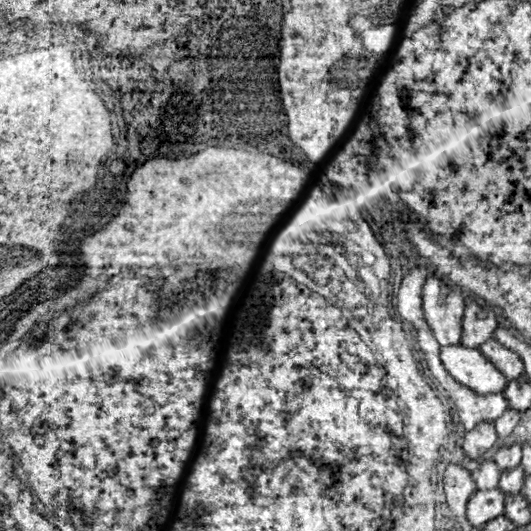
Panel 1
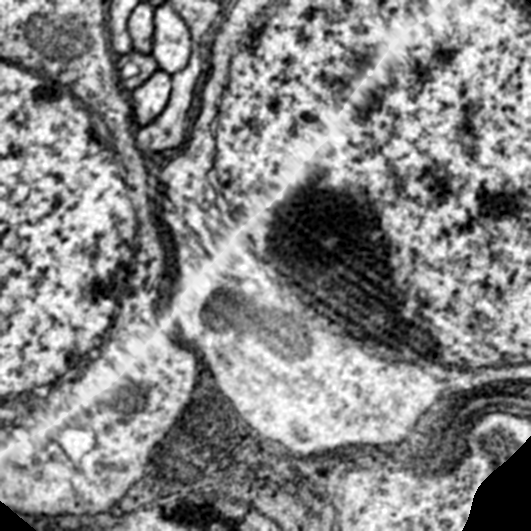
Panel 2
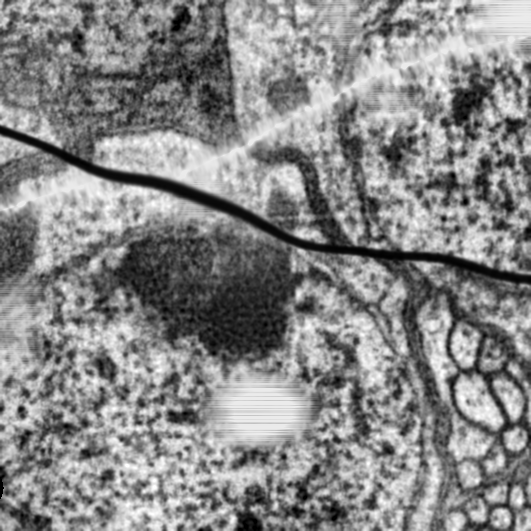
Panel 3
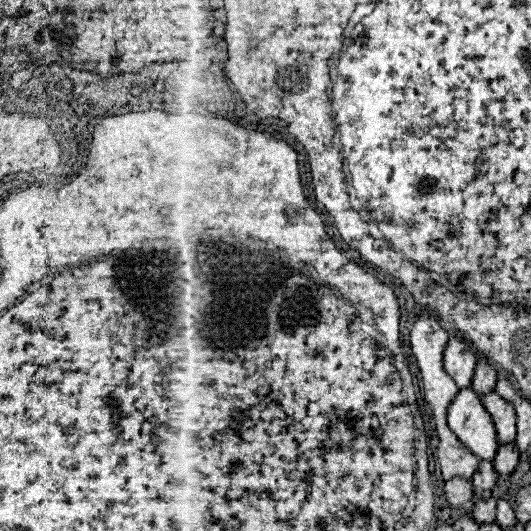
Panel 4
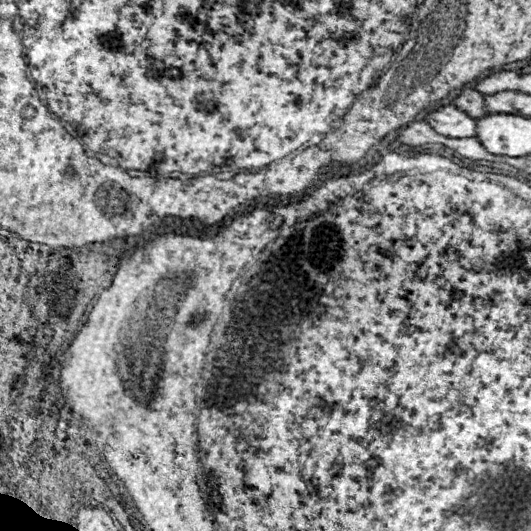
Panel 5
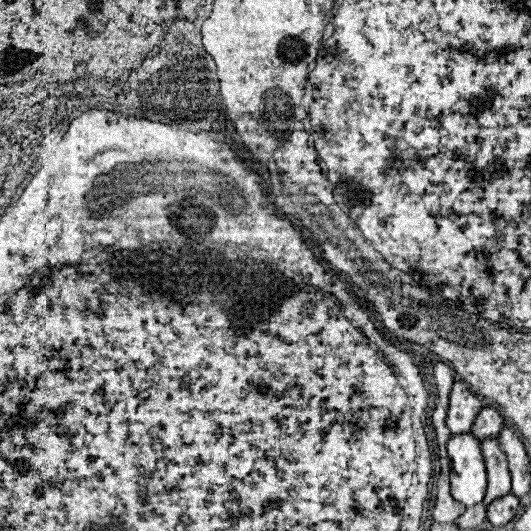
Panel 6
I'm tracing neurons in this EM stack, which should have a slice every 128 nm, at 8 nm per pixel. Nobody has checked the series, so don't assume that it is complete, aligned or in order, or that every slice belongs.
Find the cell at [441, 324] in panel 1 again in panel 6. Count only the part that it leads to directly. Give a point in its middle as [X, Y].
[465, 406]

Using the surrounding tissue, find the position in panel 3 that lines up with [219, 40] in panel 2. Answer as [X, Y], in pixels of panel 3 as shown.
[440, 418]

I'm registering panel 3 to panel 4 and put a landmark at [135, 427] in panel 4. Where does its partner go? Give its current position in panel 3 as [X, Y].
[141, 415]

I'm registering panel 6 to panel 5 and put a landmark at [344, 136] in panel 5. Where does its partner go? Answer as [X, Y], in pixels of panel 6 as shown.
[413, 299]

